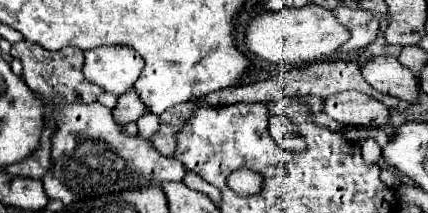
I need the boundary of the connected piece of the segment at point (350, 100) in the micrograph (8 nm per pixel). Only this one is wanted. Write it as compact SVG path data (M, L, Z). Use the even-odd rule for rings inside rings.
M354 90L340 92L338 96L326 98L324 112L330 114L334 120L338 120L342 124L348 124L348 126L386 126L388 120L390 120L390 108L388 106L382 106L372 96L362 94L362 92L354 92Z

